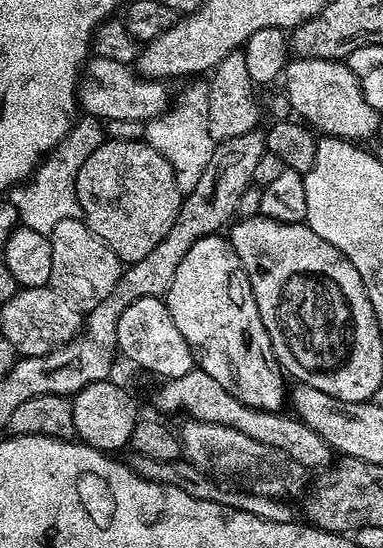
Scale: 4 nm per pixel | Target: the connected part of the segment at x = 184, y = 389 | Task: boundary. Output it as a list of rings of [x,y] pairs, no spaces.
[[[195,367],[193,372],[184,374],[184,378],[167,380],[161,385],[163,388],[158,392],[158,404],[166,412],[186,412],[191,420],[200,422],[216,422],[225,428],[240,430],[240,434],[248,434],[248,438],[256,438],[256,442],[264,442],[264,446],[272,446],[276,450],[284,450],[288,458],[300,462],[307,470],[322,468],[326,470],[331,467],[332,449],[324,438],[316,434],[303,420],[293,414],[284,416],[283,411],[265,412],[259,408],[248,406],[240,402],[240,398],[232,398],[216,378],[204,374],[204,370]]]

